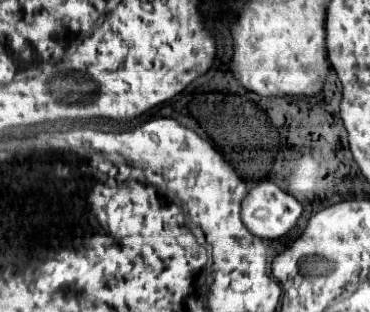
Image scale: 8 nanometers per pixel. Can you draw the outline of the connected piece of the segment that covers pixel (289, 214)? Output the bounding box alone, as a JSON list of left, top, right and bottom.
[241,181,303,239]

